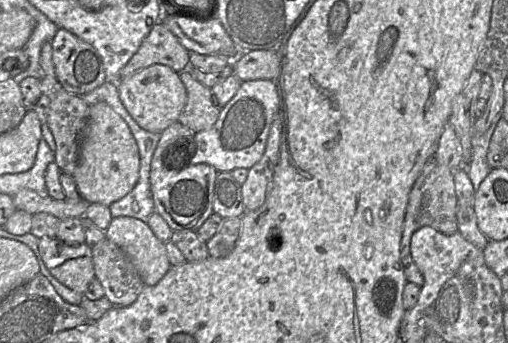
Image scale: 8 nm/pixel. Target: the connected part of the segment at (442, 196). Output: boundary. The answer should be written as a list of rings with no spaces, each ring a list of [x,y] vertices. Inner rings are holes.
[[[435,158],[429,159],[415,181],[409,195],[401,237],[400,256],[407,281],[415,283],[419,287],[422,287],[424,283],[424,276],[411,255],[411,238],[413,233],[424,226],[433,227],[445,235],[453,235],[459,229],[457,221],[458,200],[453,171],[441,166]]]

